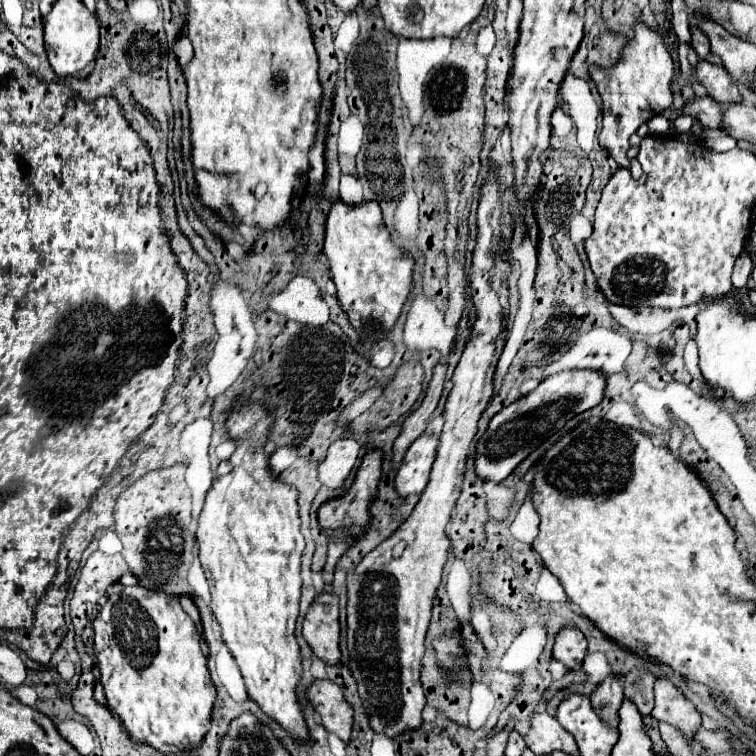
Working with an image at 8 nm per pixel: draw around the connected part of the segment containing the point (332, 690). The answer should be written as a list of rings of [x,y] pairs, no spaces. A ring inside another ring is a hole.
[[[314,679],[306,689],[306,697],[322,717],[326,731],[336,733],[344,743],[348,743],[352,731],[352,707],[346,703],[342,689],[328,679]]]

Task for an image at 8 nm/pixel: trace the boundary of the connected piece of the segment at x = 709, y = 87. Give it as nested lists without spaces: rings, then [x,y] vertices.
[[[698,59],[694,71],[696,71],[698,83],[720,105],[728,105],[728,103],[734,103],[734,101],[742,99],[742,95],[738,91],[738,85],[732,81],[732,77],[728,75],[728,71],[724,67],[712,65],[704,59]]]

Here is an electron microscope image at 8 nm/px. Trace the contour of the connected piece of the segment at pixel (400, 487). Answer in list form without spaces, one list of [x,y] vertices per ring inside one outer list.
[[[422,433],[406,451],[402,467],[396,471],[396,491],[400,497],[420,495],[428,483],[430,467],[434,463],[438,435]]]

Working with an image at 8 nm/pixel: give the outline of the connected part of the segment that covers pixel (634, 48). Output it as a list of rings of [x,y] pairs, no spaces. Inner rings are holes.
[[[638,19],[634,23],[634,35],[628,39],[618,61],[610,67],[590,65],[590,77],[602,97],[604,123],[600,131],[600,145],[614,157],[618,165],[630,167],[628,137],[636,133],[642,123],[672,105],[670,83],[674,77],[674,63],[662,41],[662,35]]]

